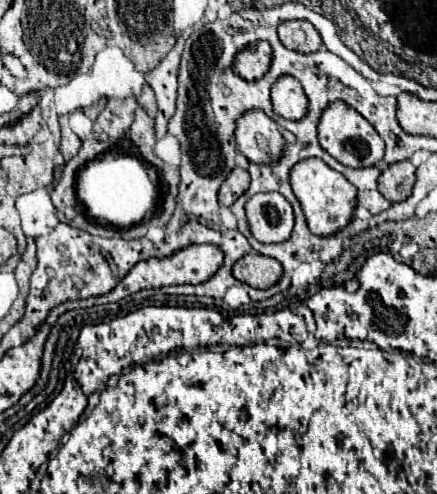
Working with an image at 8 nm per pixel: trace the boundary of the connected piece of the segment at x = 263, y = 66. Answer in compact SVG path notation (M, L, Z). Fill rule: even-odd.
M261 41L261 43L255 43L253 47L247 47L245 51L241 51L235 59L233 69L243 79L257 81L269 71L271 61L273 61L271 45L267 41Z

